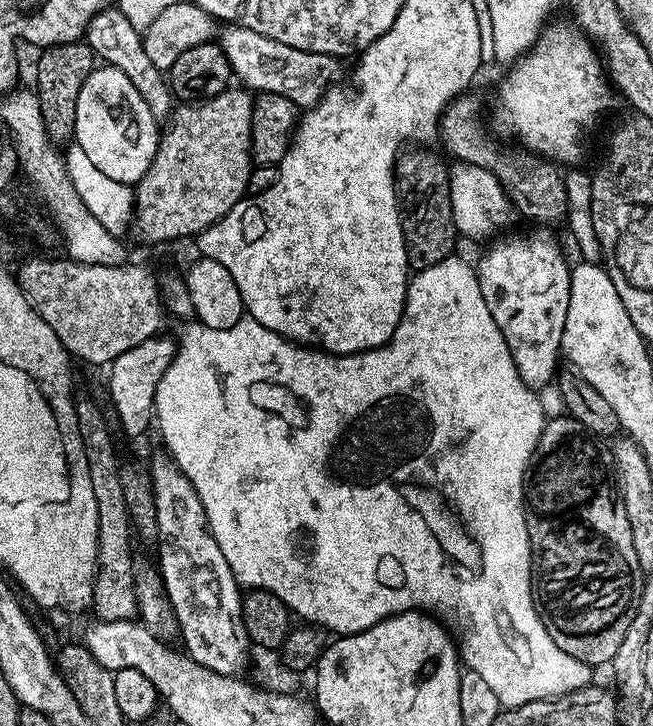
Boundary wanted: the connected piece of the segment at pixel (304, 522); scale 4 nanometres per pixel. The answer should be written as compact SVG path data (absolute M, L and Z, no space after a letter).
M453 254L448 256L438 266L421 268L409 279L408 296L404 300L404 313L394 330L388 343L383 344L380 348L366 350L365 352L355 352L345 356L335 356L333 352L317 350L311 346L305 346L296 343L295 340L287 340L285 336L280 336L274 330L262 326L250 315L244 315L237 324L230 326L226 330L214 330L207 328L199 322L188 322L183 325L178 343L176 346L176 356L170 362L169 369L158 382L156 399L158 401L158 422L160 418L160 432L164 435L163 447L167 449L177 466L184 472L184 477L194 486L198 498L204 507L204 513L208 519L208 528L212 532L214 542L226 554L226 562L230 562L230 570L236 576L236 583L248 590L263 590L274 594L283 604L288 607L301 621L307 622L312 626L319 626L332 634L351 634L354 632L365 632L370 626L382 622L391 616L398 616L402 612L411 612L413 610L423 610L449 625L456 624L454 627L455 635L458 637L458 655L466 665L467 671L474 674L482 674L487 684L494 689L494 694L498 694L498 702L505 709L517 708L526 702L538 702L539 700L552 700L555 696L570 694L579 688L589 687L593 683L592 672L593 665L586 662L578 662L578 658L570 658L544 625L544 619L539 614L538 605L534 599L534 565L532 562L532 547L528 537L528 523L524 517L526 505L524 502L524 486L528 475L529 467L532 463L532 456L536 453L538 438L542 434L546 423L544 408L540 405L537 389L526 386L514 366L514 358L506 346L506 338L494 318L490 318L490 310L486 306L486 298L482 298L482 286L476 277L477 269L472 268L464 260L459 260L459 255Z

